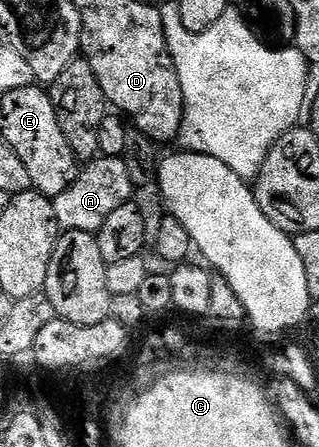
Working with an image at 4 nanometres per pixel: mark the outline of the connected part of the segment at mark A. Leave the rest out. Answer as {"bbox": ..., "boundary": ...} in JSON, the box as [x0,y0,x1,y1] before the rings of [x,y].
{"bbox":[52,157,133,233],"boundary":[[[119,157],[93,158],[78,172],[77,177],[63,191],[63,195],[52,198],[55,207],[55,219],[62,230],[74,229],[96,233],[107,223],[107,219],[118,207],[130,204],[133,200],[131,175],[127,175],[127,163]]]}

